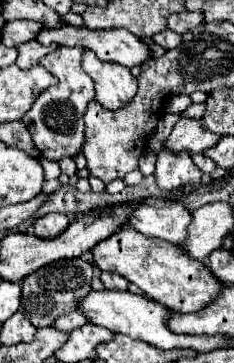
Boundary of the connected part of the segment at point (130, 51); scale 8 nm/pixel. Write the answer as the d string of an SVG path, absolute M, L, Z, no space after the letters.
M59 26L59 28L41 28L35 36L35 40L43 46L49 46L49 44L59 44L59 46L81 46L81 48L89 48L95 52L95 56L103 62L119 62L127 68L131 66L139 66L143 62L147 62L151 56L149 48L133 34L125 32L125 30L89 30L85 26Z

